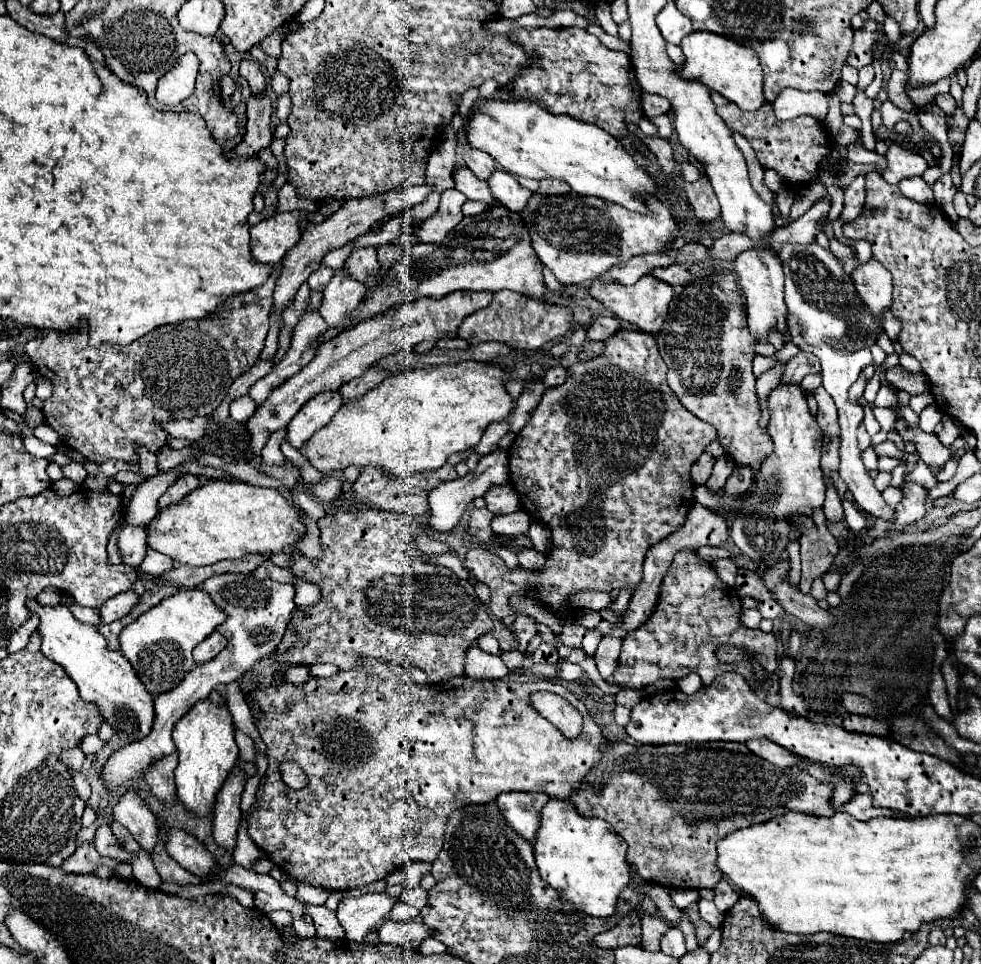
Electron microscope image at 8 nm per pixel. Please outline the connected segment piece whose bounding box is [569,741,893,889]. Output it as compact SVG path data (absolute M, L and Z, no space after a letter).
M609 741L601 761L583 777L577 791L571 793L571 803L581 815L601 817L609 821L617 835L629 845L627 863L643 881L657 881L667 889L713 889L723 877L717 863L717 841L729 833L767 823L789 811L807 815L831 817L837 811L849 813L859 821L873 817L891 817L893 811L875 809L871 795L853 793L853 797L839 809L831 805L833 785L815 779L797 767L777 767L753 755L743 743L685 743L685 745L639 745L629 741Z

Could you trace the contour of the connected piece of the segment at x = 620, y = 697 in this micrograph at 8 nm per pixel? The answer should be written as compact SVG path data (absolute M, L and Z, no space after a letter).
M623 689L621 693L617 693L617 697L615 697L615 703L621 703L621 705L625 705L625 707L635 707L637 703L641 701L641 693L639 691L635 691L635 689Z

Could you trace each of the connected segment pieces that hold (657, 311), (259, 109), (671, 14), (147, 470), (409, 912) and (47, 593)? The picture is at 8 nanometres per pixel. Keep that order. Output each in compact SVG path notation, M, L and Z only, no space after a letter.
M645 275L645 279L639 279L635 285L619 285L619 283L601 283L601 281L593 281L591 287L589 287L589 293L593 299L597 299L599 303L603 303L609 311L613 311L619 319L623 321L629 321L633 325L637 325L641 331L645 333L651 333L655 335L665 317L667 317L667 309L669 309L669 303L673 299L673 287L651 277L651 275Z
M251 93L247 99L247 133L243 141L229 153L227 157L257 157L257 153L263 147L269 147L273 141L271 133L271 117L273 117L273 105L269 93Z
M667 3L661 13L659 13L659 19L657 19L657 27L663 35L663 39L667 43L673 43L673 45L679 45L683 37L687 37L689 33L693 33L693 27L691 27L691 19L687 19L677 7L675 3Z
M135 443L135 453L137 453L137 457L139 457L141 473L143 473L143 475L149 475L149 477L157 475L159 469L157 469L157 457L155 457L155 453L147 451L147 447L137 445L137 443Z
M397 901L395 907L391 909L389 917L391 917L391 919L397 919L397 921L413 921L413 919L419 917L419 909L407 905L405 901Z
M45 587L45 591L39 593L37 597L39 597L39 603L43 603L43 605L59 605L61 591L57 591L55 587Z

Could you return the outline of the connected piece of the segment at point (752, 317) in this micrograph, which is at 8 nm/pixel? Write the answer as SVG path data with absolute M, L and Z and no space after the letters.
M755 247L751 251L743 251L735 257L735 275L739 279L741 291L745 295L745 307L747 307L747 323L751 333L759 341L767 339L767 331L771 327L779 327L783 335L787 335L787 307L783 303L783 269L779 263L779 257L775 251L765 247Z

